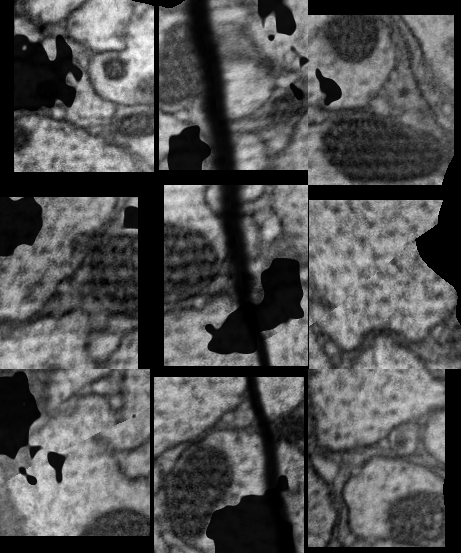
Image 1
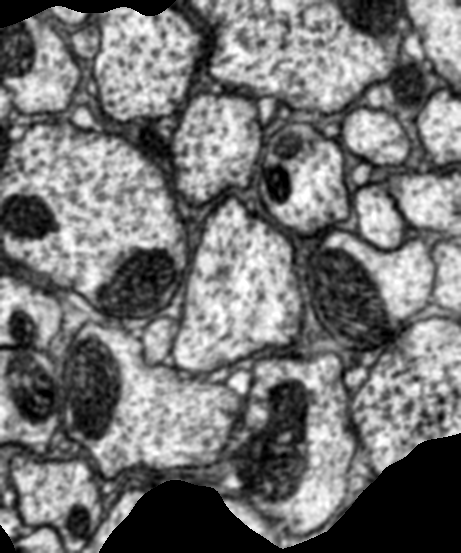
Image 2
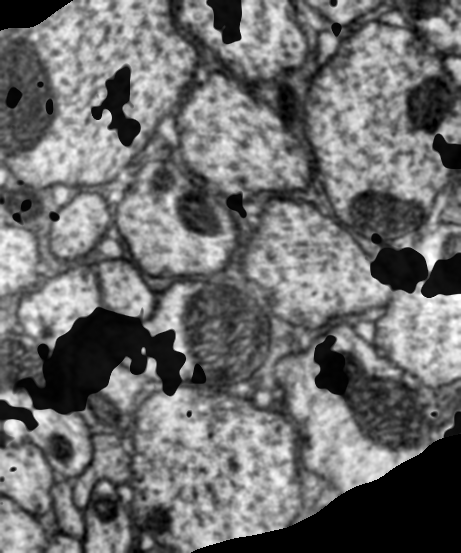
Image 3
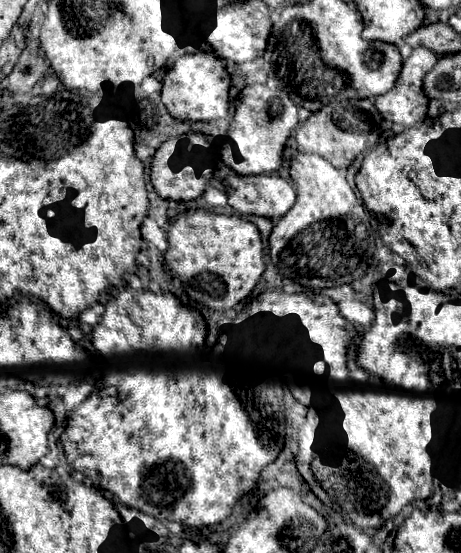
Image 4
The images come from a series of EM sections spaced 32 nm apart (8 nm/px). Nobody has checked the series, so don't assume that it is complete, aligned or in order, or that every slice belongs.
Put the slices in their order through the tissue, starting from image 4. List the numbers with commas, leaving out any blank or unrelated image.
4, 1, 3, 2

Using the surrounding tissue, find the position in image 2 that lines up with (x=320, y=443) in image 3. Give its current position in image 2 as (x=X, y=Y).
(x=338, y=443)

